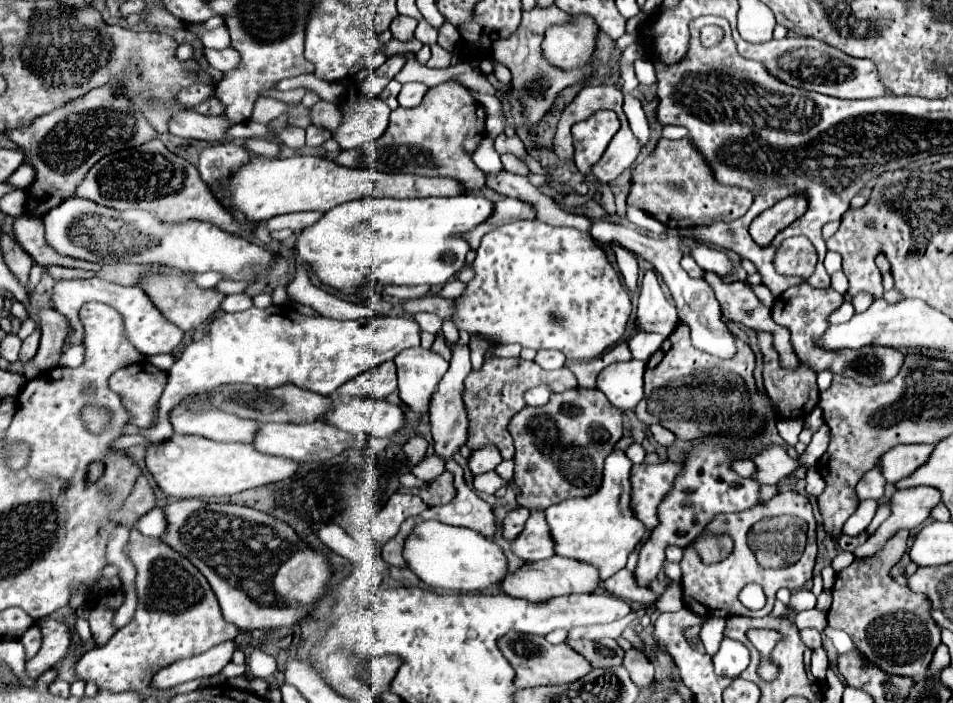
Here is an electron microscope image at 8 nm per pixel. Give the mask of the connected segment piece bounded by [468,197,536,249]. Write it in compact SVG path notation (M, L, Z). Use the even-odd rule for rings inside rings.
M506 197L506 199L502 199L502 201L496 203L492 217L490 217L486 223L478 225L478 227L468 235L468 243L470 243L472 249L476 249L478 243L480 243L480 239L482 239L486 233L494 231L496 227L500 227L500 225L504 225L504 223L514 223L514 221L520 221L520 219L534 219L534 217L536 217L536 213L534 213L534 207L532 207L532 205L524 205L524 203L518 201L518 199Z

